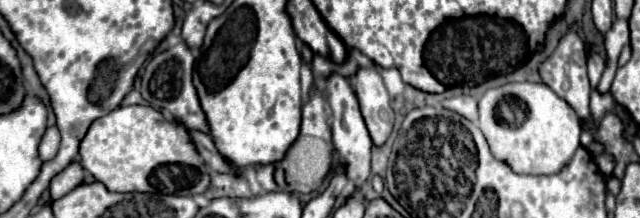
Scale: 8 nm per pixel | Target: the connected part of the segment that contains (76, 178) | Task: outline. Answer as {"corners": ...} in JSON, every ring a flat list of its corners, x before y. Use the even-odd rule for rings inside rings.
{"corners":[[78,160,70,162,62,172,58,172,50,180,50,196,52,196,52,200,62,198,66,192,70,192,78,184,82,184,82,174,84,174,84,168,82,168,82,164]]}

